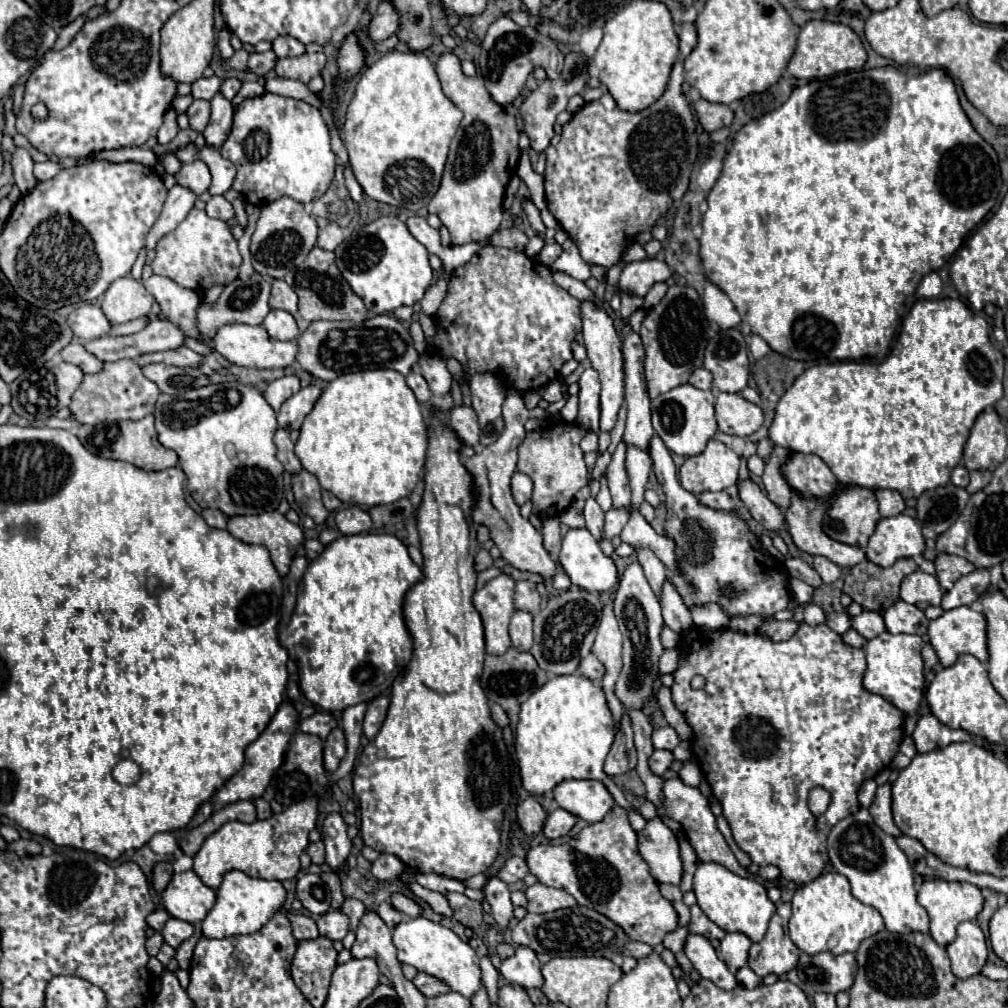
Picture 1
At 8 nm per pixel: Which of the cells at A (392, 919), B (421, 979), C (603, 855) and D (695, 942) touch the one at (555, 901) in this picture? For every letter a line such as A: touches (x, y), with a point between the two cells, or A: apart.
A: apart
B: apart
C: touches (560, 888)
D: apart

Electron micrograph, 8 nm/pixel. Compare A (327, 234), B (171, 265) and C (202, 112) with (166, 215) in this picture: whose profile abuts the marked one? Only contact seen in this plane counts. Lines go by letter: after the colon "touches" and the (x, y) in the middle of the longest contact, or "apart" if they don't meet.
A: apart
B: touches (174, 229)
C: apart

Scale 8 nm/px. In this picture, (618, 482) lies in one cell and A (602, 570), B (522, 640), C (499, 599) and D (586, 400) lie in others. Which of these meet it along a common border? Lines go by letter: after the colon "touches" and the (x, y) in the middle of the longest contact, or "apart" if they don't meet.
A: apart
B: apart
C: apart
D: apart

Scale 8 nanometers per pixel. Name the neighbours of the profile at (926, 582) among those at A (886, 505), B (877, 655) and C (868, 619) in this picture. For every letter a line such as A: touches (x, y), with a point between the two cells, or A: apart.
A: apart
B: apart
C: apart

